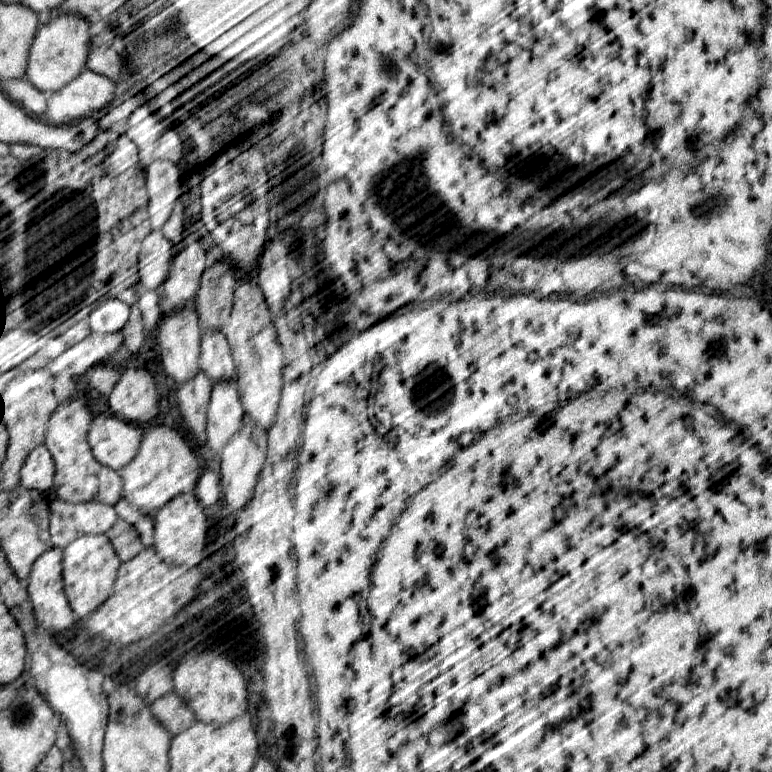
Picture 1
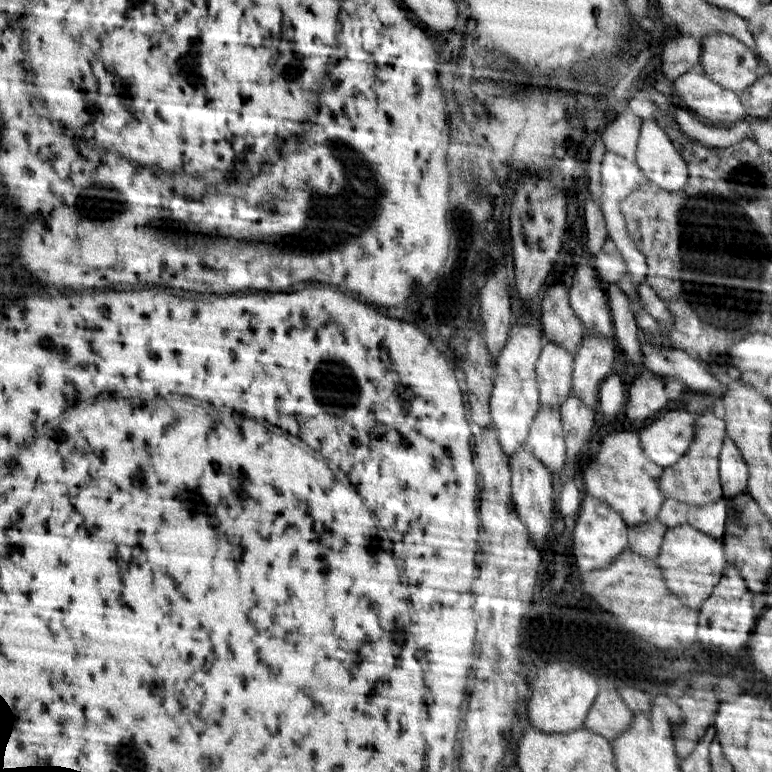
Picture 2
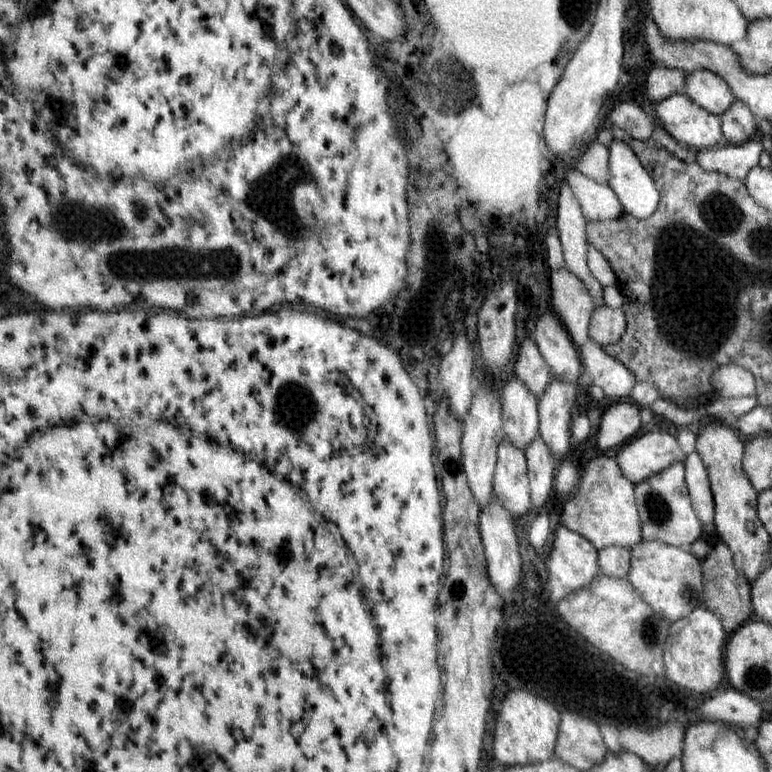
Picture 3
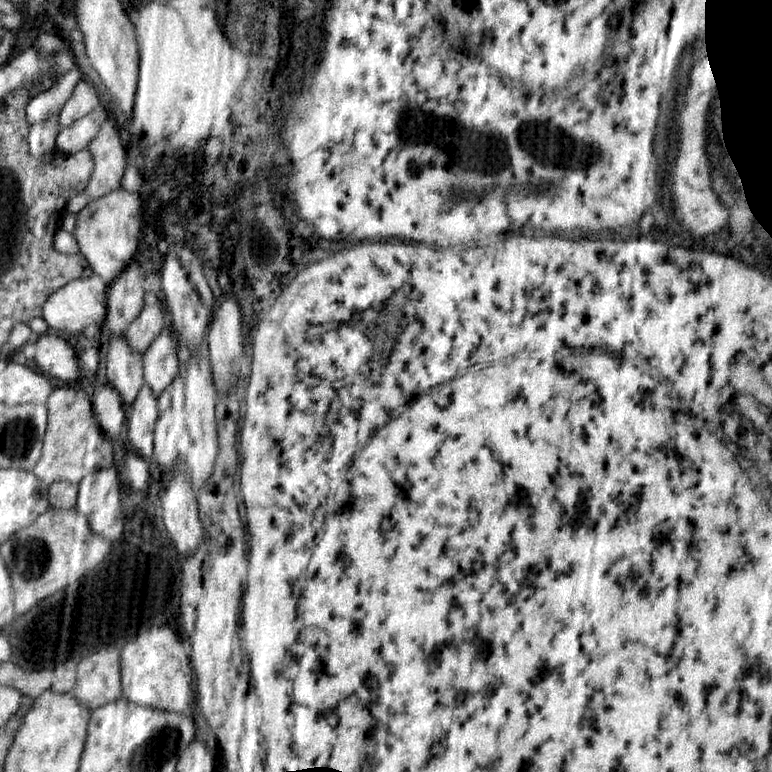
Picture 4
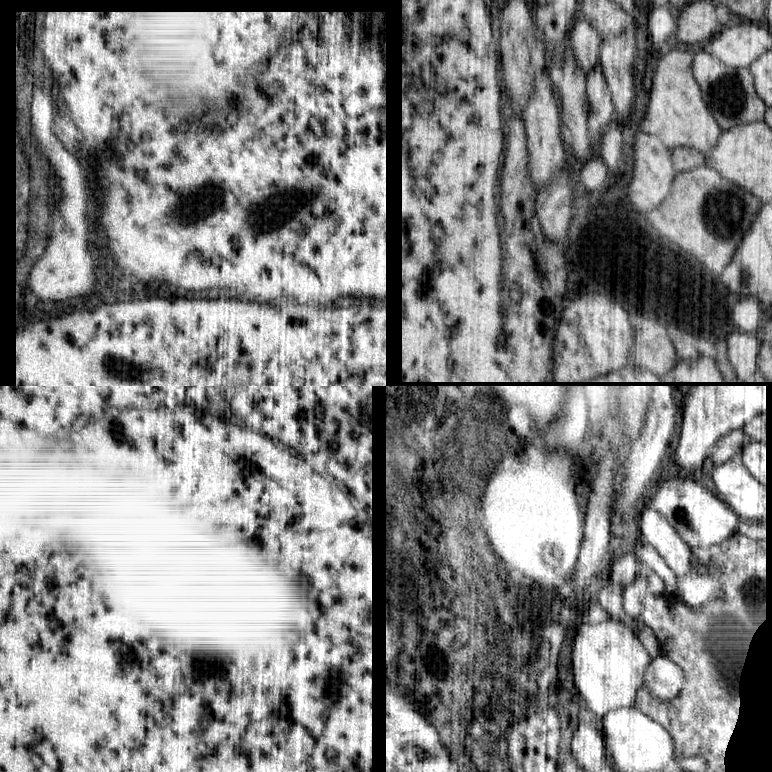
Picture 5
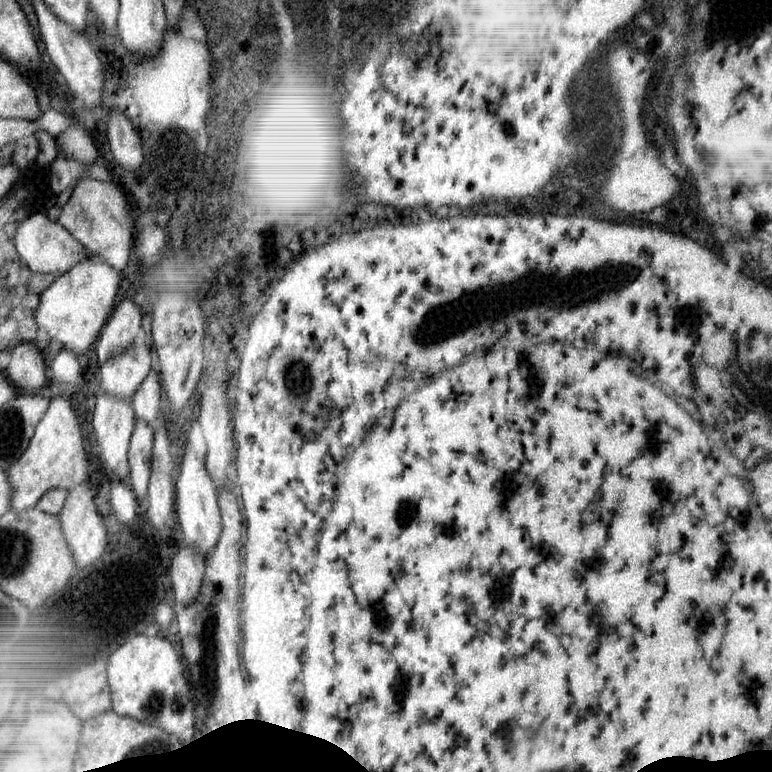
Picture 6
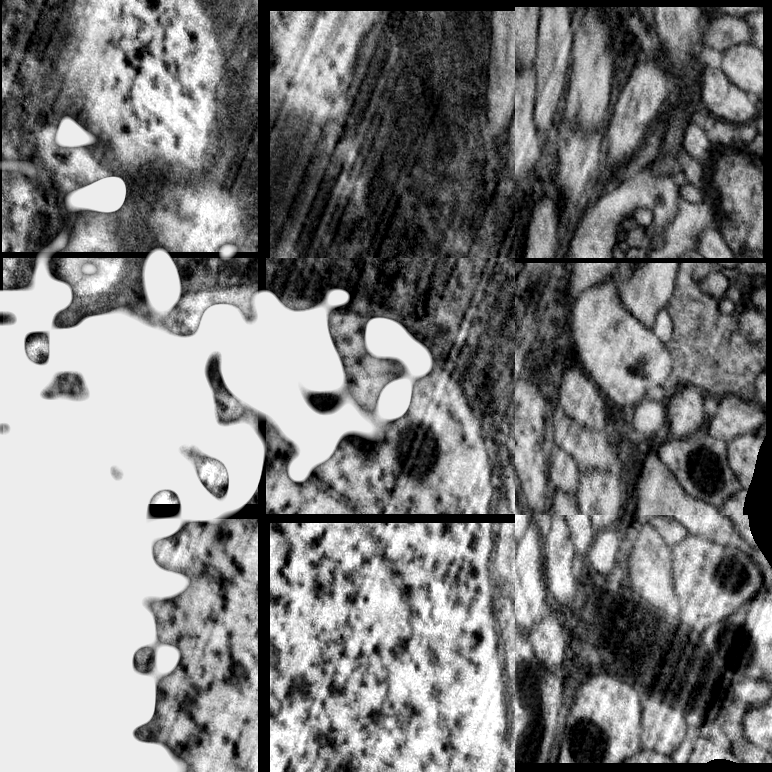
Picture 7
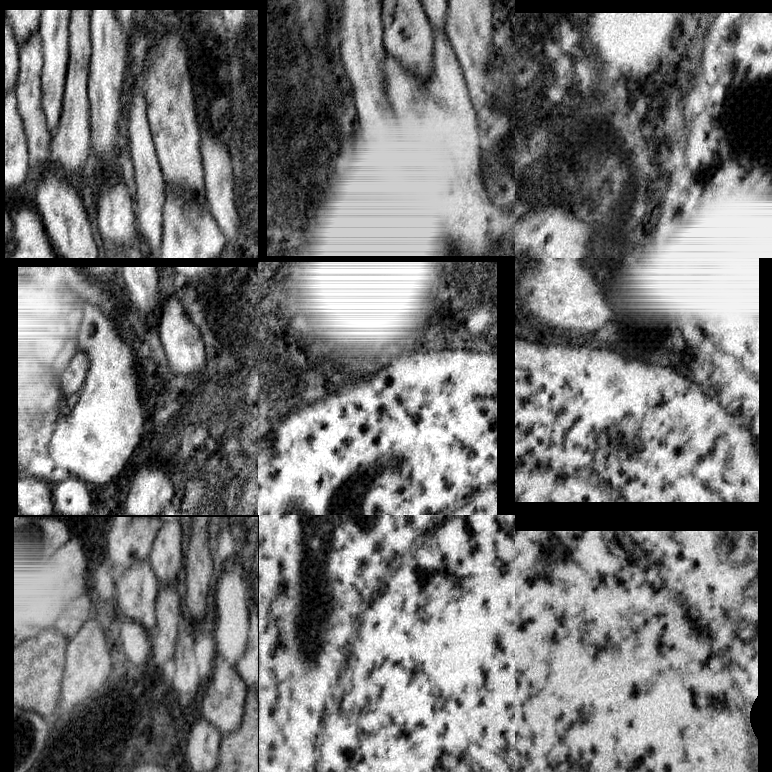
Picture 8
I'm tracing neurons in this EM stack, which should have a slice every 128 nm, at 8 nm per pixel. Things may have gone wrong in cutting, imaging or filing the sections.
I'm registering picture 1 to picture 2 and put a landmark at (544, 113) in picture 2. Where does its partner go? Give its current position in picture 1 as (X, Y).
(227, 113)

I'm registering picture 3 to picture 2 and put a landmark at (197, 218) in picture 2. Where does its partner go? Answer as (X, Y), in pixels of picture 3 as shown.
(161, 239)

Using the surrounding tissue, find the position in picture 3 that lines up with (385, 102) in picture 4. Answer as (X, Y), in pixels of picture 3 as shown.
(301, 173)

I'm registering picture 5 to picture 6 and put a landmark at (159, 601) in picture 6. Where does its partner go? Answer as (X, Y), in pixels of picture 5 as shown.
(588, 268)

